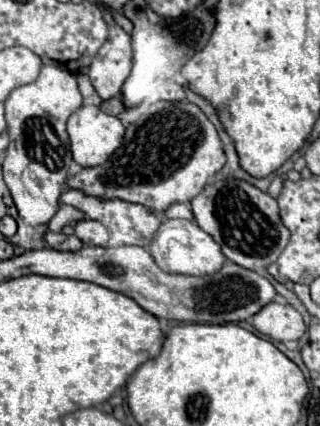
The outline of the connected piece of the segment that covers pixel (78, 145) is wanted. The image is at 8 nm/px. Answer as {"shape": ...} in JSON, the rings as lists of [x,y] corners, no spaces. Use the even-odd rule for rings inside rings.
{"shape":[[[83,104],[81,108],[77,108],[77,110],[69,116],[69,120],[67,120],[67,134],[69,134],[69,140],[71,140],[73,160],[75,160],[77,164],[81,164],[83,168],[89,168],[89,166],[99,166],[99,164],[103,164],[103,162],[119,148],[119,142],[123,140],[125,128],[123,128],[123,124],[119,122],[119,118],[105,114],[105,112],[103,112],[101,108],[97,108],[97,106]]]}

